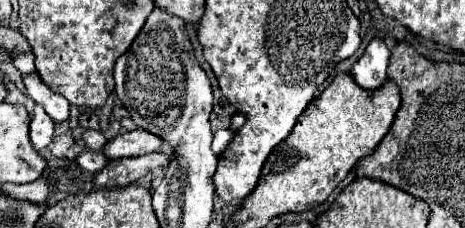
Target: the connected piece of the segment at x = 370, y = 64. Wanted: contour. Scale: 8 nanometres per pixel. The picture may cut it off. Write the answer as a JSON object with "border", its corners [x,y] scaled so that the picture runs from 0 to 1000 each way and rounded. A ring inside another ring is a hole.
{"border":[[[804,167],[757,298],[757,342],[787,395],[809,395],[830,360],[839,219],[822,167]]]}

